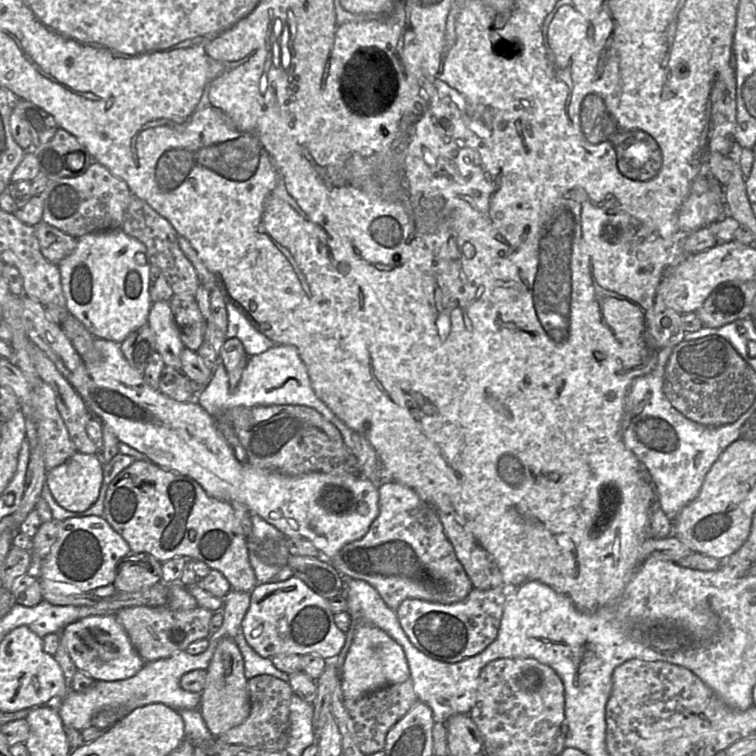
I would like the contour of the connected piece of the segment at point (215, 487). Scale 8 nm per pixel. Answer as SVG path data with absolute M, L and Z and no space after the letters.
M96 338L94 344L95 347L101 352L102 360L97 366L86 367L86 380L75 390L84 400L85 404L93 414L93 417L98 418L103 425L108 426L120 442L125 443L145 454L149 461L166 470L191 477L202 486L208 496L226 501L228 503L237 502L244 505L251 512L251 514L259 515L269 524L273 525L280 532L282 532L286 537L303 537L308 539L320 551L320 556L327 560L331 560L346 544L360 540L367 534L371 524L379 514L379 486L358 474L331 475L321 472L311 472L299 476L288 476L270 470L257 468L248 462L240 462L235 457L233 449L228 444L223 434L217 428L216 420L199 403L197 403L196 400L190 402L179 402L164 395L160 390L154 390L150 387L145 382L143 374L134 369L123 355L121 351L121 343Z

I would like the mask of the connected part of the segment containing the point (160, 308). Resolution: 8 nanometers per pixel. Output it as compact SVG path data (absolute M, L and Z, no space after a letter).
M153 302L148 324L155 334L156 351L164 363L181 371L181 352L185 348L173 319L169 302Z

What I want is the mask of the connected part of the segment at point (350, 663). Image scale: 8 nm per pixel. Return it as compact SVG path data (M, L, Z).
M373 625L358 626L341 671L345 699L356 699L380 688L405 682L410 670L403 648L385 631Z

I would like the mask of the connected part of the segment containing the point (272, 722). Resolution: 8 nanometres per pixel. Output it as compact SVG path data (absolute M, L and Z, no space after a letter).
M263 674L248 680L251 709L240 725L216 737L228 744L244 745L258 750L283 752L288 744L290 729L290 702L293 690L288 682Z

